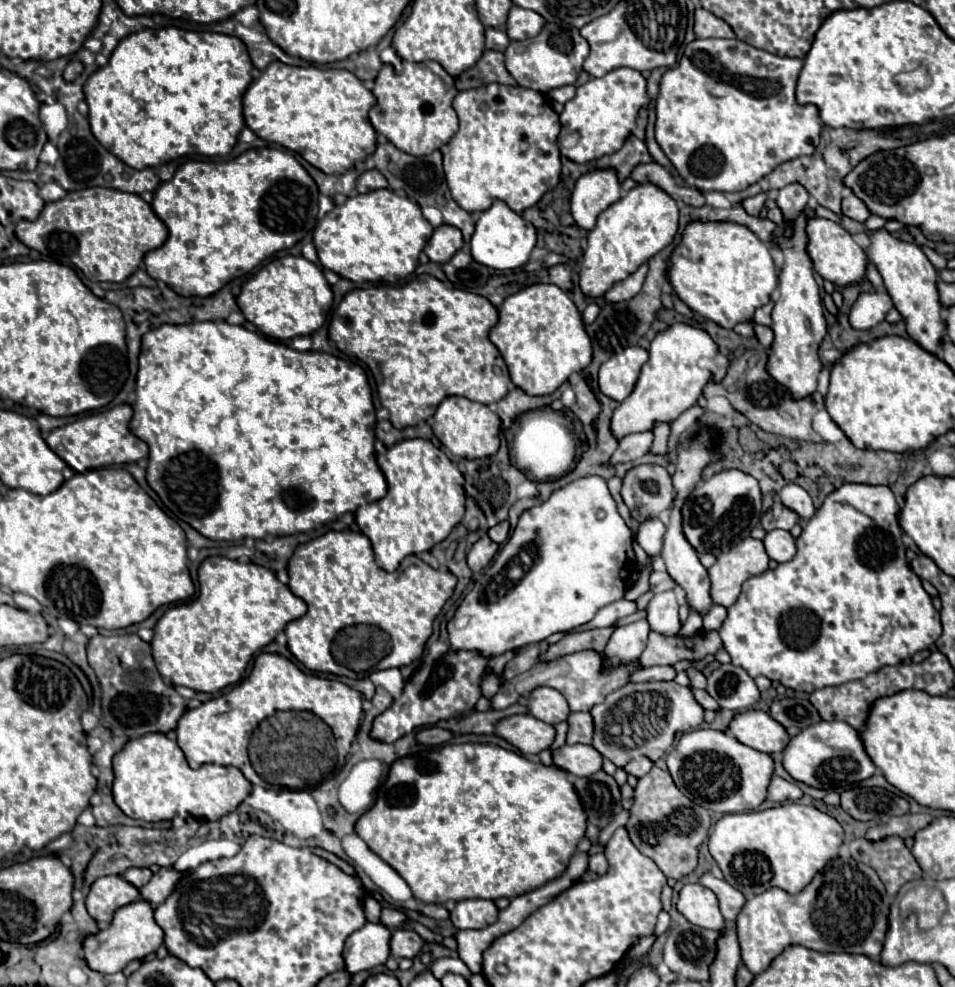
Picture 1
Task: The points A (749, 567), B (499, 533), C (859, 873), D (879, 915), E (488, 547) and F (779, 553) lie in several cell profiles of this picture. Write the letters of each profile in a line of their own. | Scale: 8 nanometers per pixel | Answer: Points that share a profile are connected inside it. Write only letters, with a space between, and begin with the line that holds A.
A
B
C D
E
F

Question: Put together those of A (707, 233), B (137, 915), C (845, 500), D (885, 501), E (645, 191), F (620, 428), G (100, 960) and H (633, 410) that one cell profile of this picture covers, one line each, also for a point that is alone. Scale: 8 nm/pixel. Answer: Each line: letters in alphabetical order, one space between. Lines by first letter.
A
B G
C D
E
F H

